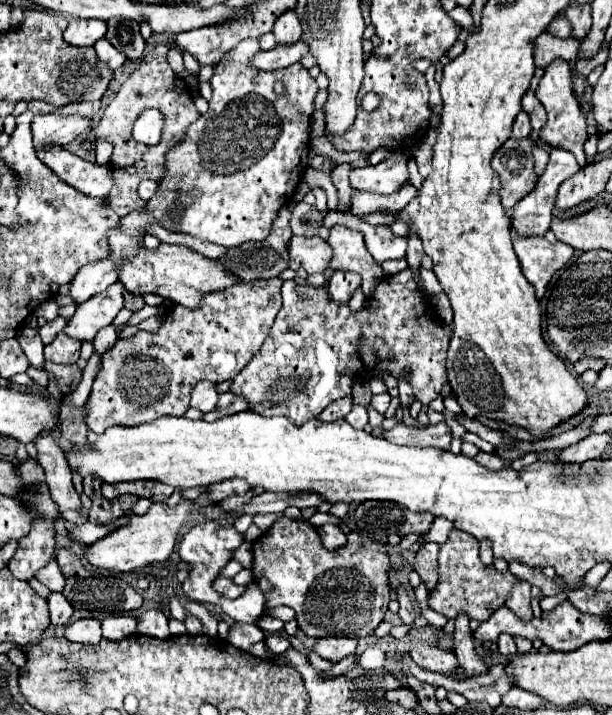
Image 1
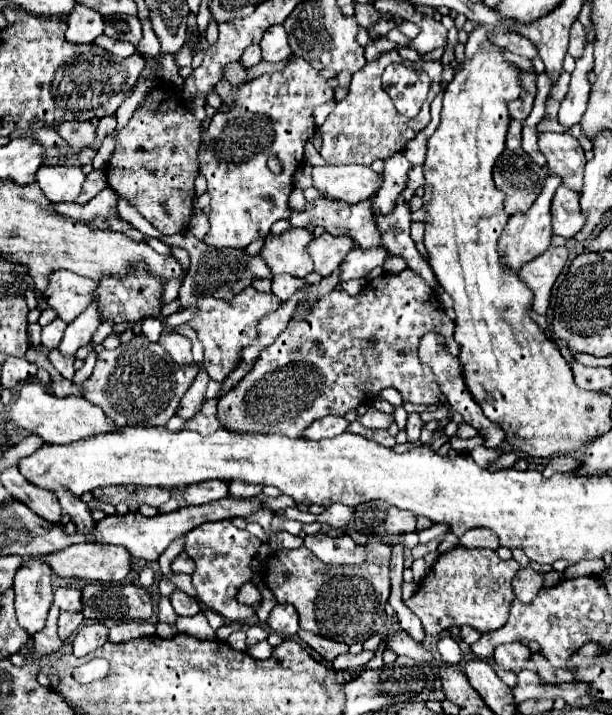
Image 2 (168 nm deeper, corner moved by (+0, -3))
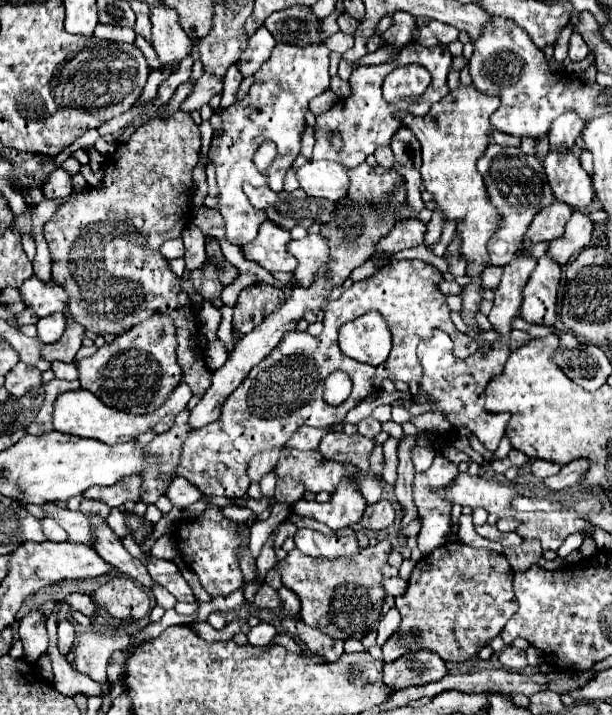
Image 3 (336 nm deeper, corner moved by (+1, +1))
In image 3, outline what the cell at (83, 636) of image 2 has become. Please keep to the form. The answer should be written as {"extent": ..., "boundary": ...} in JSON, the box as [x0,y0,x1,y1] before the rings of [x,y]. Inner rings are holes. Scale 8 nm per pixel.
{"extent":[74,631,126,683],"boundary":[[[86,631],[74,647],[74,667],[98,683],[106,683],[106,667],[116,649],[126,649],[126,635]]]}

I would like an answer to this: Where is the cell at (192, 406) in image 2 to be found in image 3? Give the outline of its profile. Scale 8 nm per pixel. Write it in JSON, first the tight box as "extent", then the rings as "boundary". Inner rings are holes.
{"extent":[52,383,192,445],"boundary":[[[188,383],[178,385],[178,389],[174,389],[174,393],[166,399],[166,405],[162,405],[162,409],[158,409],[158,413],[148,413],[148,415],[132,415],[132,413],[122,413],[116,409],[106,407],[102,401],[98,401],[98,397],[94,397],[90,391],[84,389],[76,389],[76,391],[68,391],[62,393],[56,401],[54,401],[54,411],[52,411],[52,425],[54,431],[66,433],[66,435],[76,435],[76,437],[90,437],[90,439],[100,439],[104,443],[116,445],[116,443],[126,443],[130,439],[136,439],[138,435],[142,435],[144,431],[148,431],[150,427],[158,433],[164,433],[166,429],[172,427],[174,417],[186,409],[188,401],[192,397],[192,389]]]}

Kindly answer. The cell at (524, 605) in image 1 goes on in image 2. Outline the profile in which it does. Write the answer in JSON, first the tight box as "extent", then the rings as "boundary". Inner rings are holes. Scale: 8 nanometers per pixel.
{"extent":[513,567,543,603],"boundary":[[[521,567],[517,571],[517,575],[513,577],[515,597],[523,603],[531,603],[541,587],[543,587],[543,573],[539,573],[531,567]]]}

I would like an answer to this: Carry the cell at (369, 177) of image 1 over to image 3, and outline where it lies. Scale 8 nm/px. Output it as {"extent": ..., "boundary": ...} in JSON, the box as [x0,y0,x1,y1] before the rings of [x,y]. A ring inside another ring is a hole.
{"extent":[296,161,348,201],"boundary":[[[308,161],[296,171],[300,187],[310,197],[340,201],[348,193],[348,167],[336,161]]]}

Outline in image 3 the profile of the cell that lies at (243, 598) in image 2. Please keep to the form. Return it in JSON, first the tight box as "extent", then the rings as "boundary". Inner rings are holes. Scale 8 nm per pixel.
{"extent":[252,583,280,609],"boundary":[[[266,583],[256,591],[256,595],[254,595],[254,599],[252,599],[252,605],[254,607],[258,607],[258,609],[276,609],[278,605],[280,605],[280,597],[278,597],[278,593],[272,589],[272,587],[268,587]]]}

